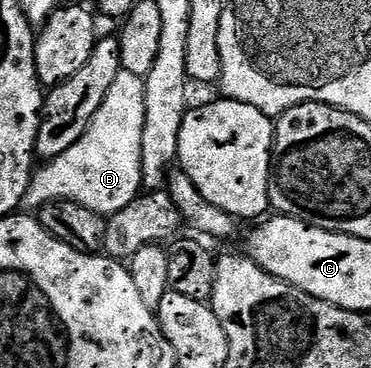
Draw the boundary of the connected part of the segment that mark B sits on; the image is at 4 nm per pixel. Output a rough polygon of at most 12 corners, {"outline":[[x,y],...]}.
{"outline":[[121,69],[23,208],[122,211],[142,192],[144,78]]}

